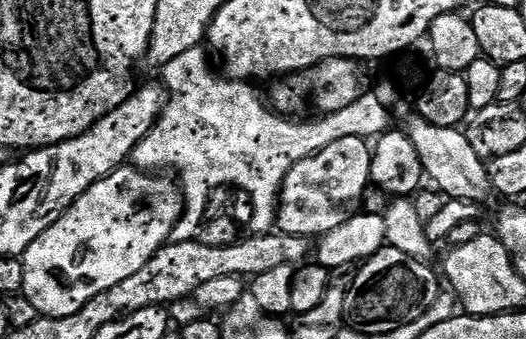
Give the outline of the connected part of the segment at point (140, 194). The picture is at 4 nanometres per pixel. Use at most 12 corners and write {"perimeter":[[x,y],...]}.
{"perimeter":[[120,166],[23,255],[38,315],[135,276],[183,213],[172,177]]}

